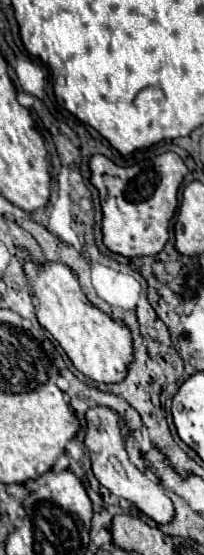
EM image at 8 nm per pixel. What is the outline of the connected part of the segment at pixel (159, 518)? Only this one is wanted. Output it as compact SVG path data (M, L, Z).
M94 407L94 409L90 409L86 413L86 421L88 421L88 431L86 431L84 443L86 443L88 451L90 451L92 469L94 469L96 479L100 481L100 485L110 489L114 495L124 497L126 501L134 503L144 515L148 515L156 523L170 523L174 519L174 505L172 505L170 497L164 493L164 489L156 481L148 479L142 471L138 471L130 463L128 453L124 449L124 437L120 433L118 413L108 409L108 407Z

